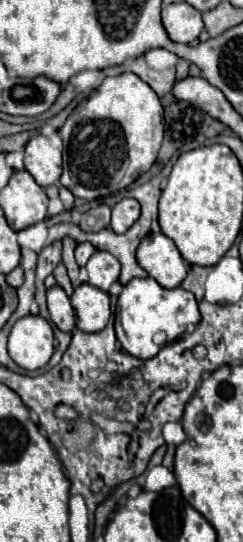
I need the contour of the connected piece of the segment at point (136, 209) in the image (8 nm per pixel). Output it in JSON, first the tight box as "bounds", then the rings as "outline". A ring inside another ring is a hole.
{"bounds":[110,198,140,234],"outline":[[[124,198],[112,208],[112,224],[110,228],[118,234],[124,234],[140,216],[140,204],[134,198]]]}

